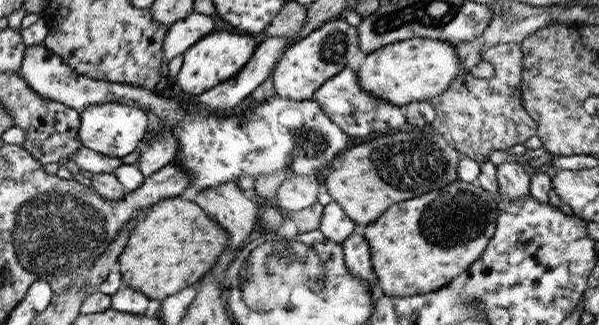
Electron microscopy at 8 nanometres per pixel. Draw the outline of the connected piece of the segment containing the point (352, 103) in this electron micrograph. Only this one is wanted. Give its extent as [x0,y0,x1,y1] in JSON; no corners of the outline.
[313,67,406,137]

